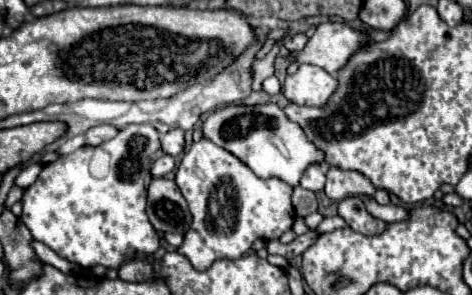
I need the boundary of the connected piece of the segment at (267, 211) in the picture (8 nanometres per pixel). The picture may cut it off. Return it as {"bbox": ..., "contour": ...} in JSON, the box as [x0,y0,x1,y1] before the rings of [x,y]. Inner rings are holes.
{"bbox":[175,138,295,270],"contour":[[[201,138],[201,142],[193,142],[193,146],[183,156],[177,168],[175,180],[193,214],[193,224],[185,234],[179,254],[187,256],[197,270],[207,270],[217,258],[241,258],[245,252],[251,250],[251,244],[257,238],[261,240],[281,238],[281,234],[287,232],[295,222],[295,210],[291,204],[293,188],[289,184],[285,184],[279,178],[269,178],[269,180],[257,178],[247,164],[243,164],[237,156],[233,156],[225,148],[213,144],[211,140]]]}

